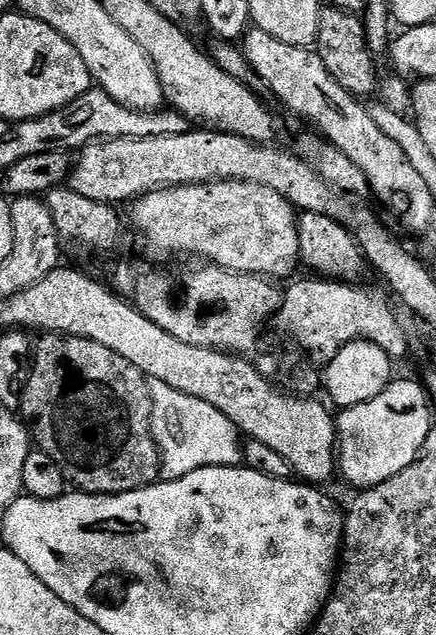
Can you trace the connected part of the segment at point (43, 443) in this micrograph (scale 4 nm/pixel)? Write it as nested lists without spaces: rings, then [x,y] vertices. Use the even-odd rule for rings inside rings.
[[[55,332],[45,333],[41,338],[44,339],[41,342],[37,341],[34,346],[34,357],[31,359],[31,362],[33,361],[32,375],[28,378],[28,387],[25,390],[23,387],[19,405],[19,409],[24,410],[23,417],[34,435],[35,445],[44,453],[54,456],[54,460],[58,460],[58,464],[64,469],[65,479],[71,485],[73,482],[76,485],[73,487],[79,488],[86,494],[125,494],[143,486],[153,486],[156,482],[161,481],[162,459],[160,445],[156,442],[156,431],[152,428],[154,394],[152,398],[151,388],[153,389],[153,387],[150,385],[149,379],[145,378],[138,368],[134,368],[134,364],[130,364],[130,360],[126,360],[126,356],[118,356],[118,352],[106,348],[106,344],[98,344],[94,340],[86,340],[73,334],[57,334]]]

